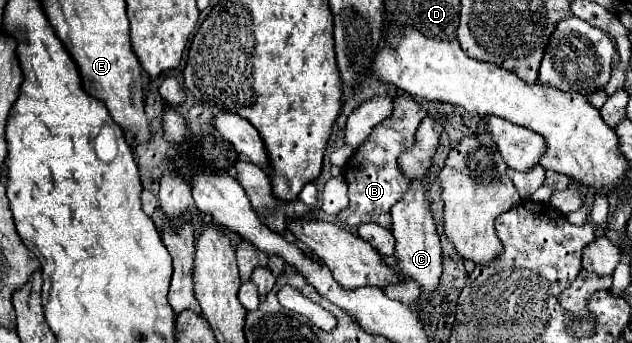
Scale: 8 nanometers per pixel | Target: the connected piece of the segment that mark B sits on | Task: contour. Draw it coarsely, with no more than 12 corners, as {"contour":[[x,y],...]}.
{"contour":[[410,96],[344,166],[350,206],[338,220],[392,228],[410,188],[398,156],[426,110]]}

